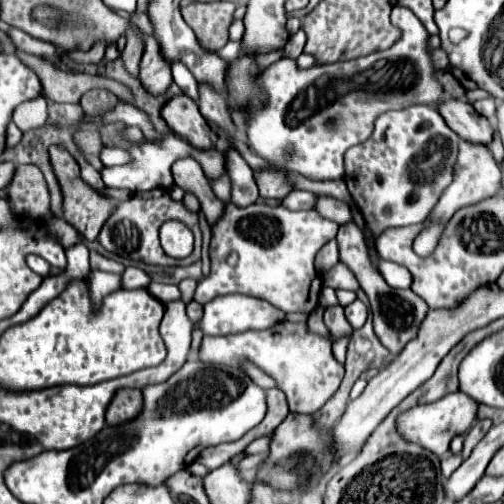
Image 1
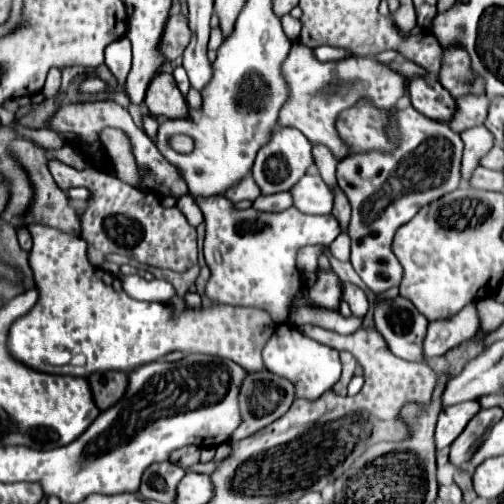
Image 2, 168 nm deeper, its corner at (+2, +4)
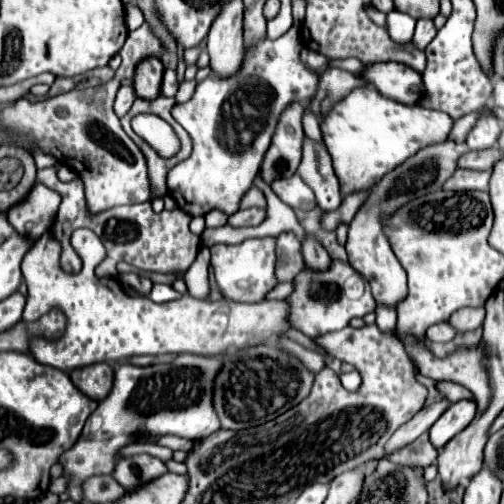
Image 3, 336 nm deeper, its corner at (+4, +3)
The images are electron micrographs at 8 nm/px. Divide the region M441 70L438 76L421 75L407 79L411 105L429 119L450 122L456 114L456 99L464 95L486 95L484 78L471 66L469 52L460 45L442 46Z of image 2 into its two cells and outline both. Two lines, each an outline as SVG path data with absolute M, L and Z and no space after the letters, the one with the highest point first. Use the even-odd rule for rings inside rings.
M460 45L442 46L438 81L454 99L464 95L486 95L484 78L471 66L469 52Z
M421 75L407 79L407 93L411 105L429 119L450 122L456 114L456 100L441 83L438 76Z

